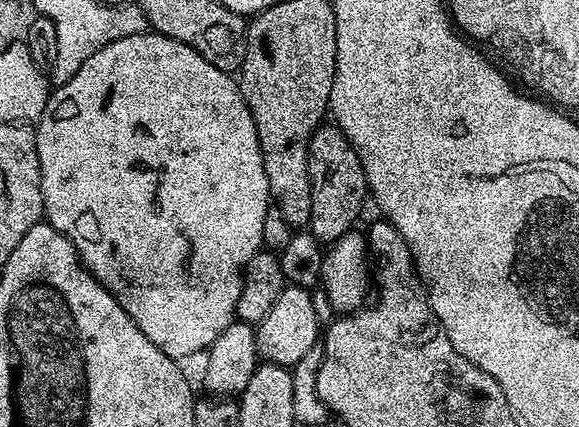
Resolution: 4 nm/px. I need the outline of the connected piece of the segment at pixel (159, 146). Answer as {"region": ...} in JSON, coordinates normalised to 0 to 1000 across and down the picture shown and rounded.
{"region":[[[261,70],[245,80],[225,80],[225,89],[204,89],[190,108],[176,108],[169,126],[155,126],[142,145],[142,164],[121,183],[121,192],[102,199],[85,222],[79,258],[60,283],[62,340],[69,372],[69,443],[76,457],[74,513],[93,529],[128,576],[128,585],[145,616],[145,628],[171,665],[225,735],[225,745],[280,820],[280,829],[299,843],[316,845],[316,834],[351,827],[366,808],[370,792],[390,773],[408,747],[411,689],[418,679],[421,625],[442,590],[451,588],[456,560],[453,529],[466,485],[459,389],[453,379],[453,351],[446,333],[446,304],[439,276],[425,248],[415,199],[401,187],[389,162],[370,155],[342,126],[321,98],[307,98],[278,75]]]}

